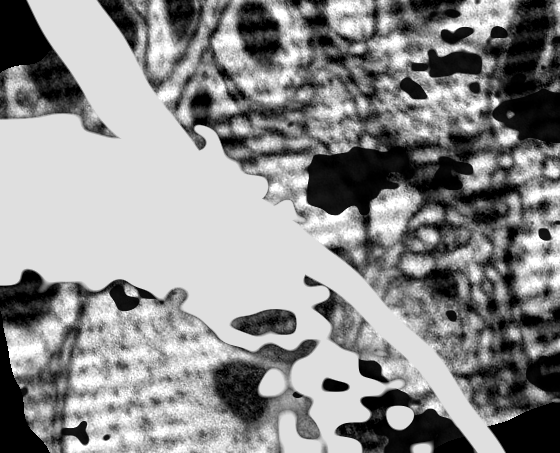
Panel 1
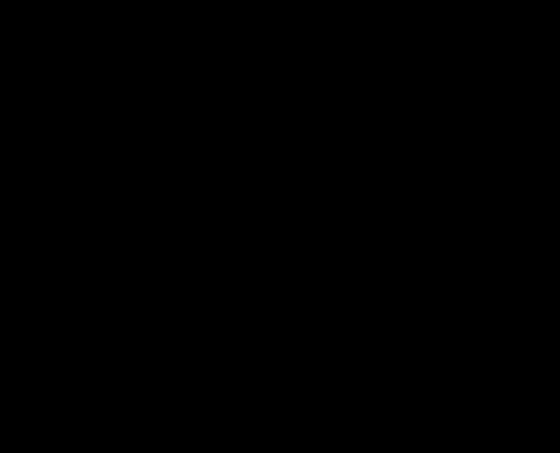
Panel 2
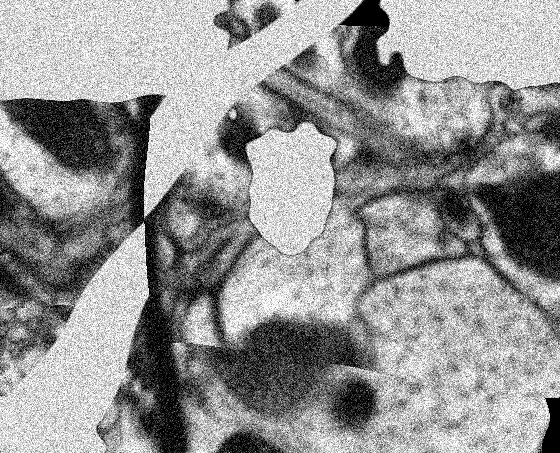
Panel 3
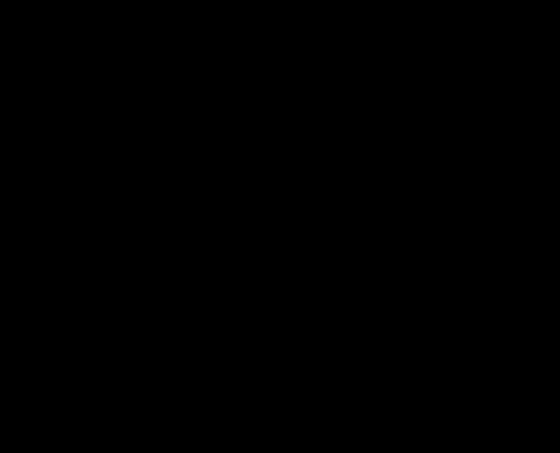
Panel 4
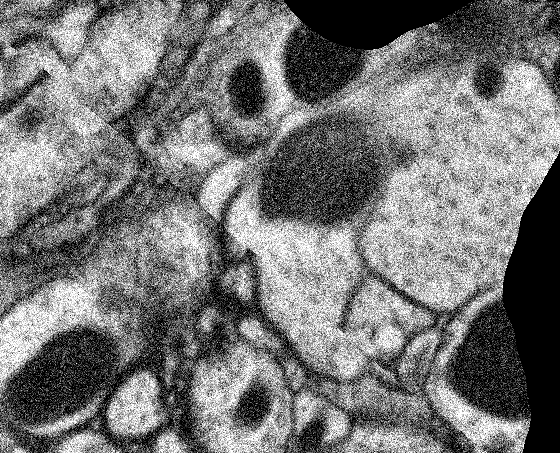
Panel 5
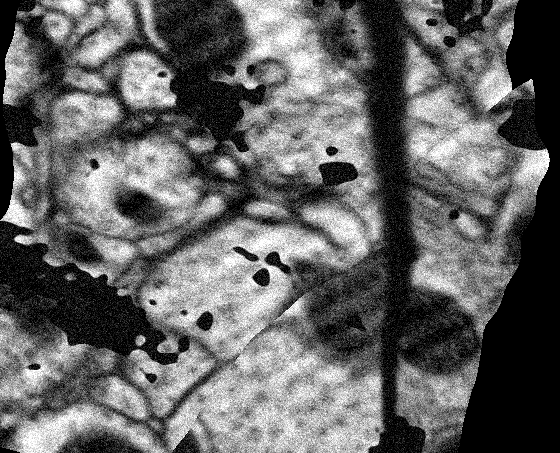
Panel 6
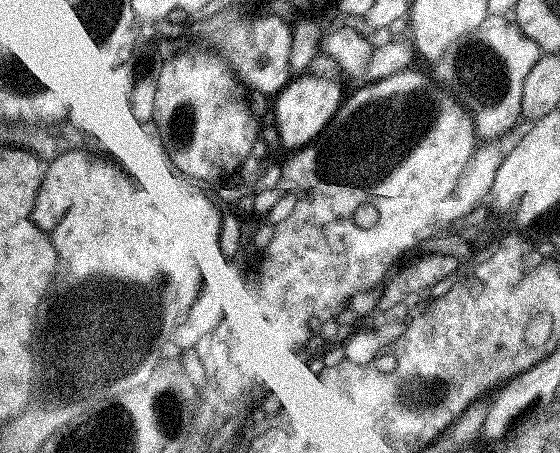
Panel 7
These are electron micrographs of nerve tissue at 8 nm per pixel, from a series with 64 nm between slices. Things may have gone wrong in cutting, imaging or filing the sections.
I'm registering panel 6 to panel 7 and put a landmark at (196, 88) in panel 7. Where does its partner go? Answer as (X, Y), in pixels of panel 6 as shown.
(106, 189)

